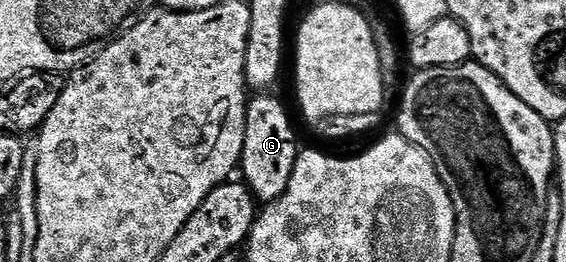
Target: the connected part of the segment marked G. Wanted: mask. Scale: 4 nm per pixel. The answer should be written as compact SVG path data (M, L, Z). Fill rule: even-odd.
M264 92L249 101L246 136L239 164L239 169L244 170L243 181L260 204L278 201L286 192L286 188L290 188L290 176L294 172L298 153L292 118L288 115L287 108L270 95L271 93Z

